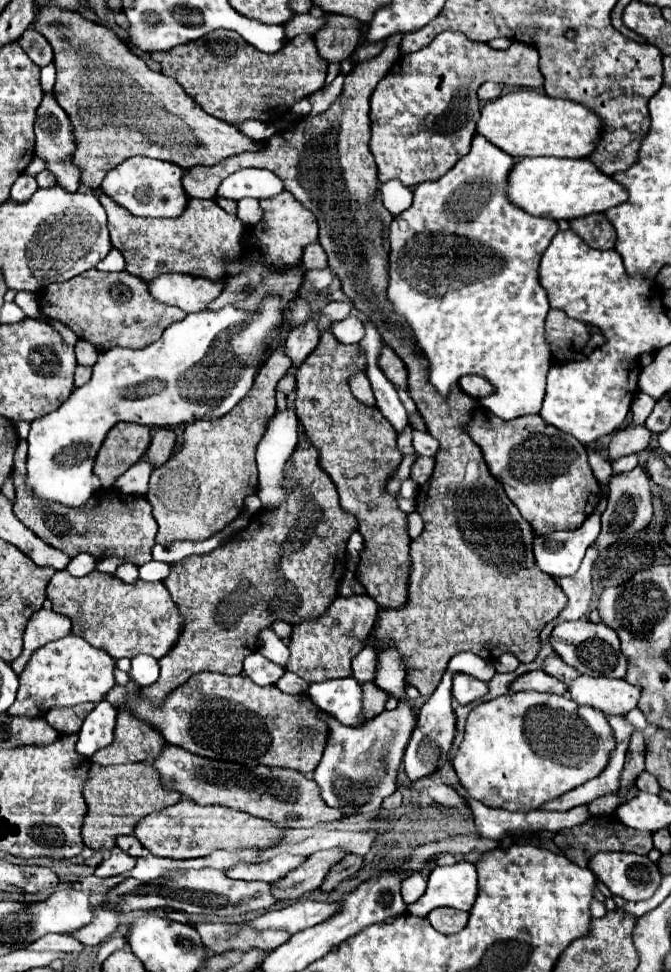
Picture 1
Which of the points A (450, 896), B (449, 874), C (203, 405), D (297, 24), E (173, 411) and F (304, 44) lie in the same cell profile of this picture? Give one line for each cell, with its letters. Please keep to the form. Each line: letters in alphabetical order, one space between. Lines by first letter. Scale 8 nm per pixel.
A B
C E
D
F

